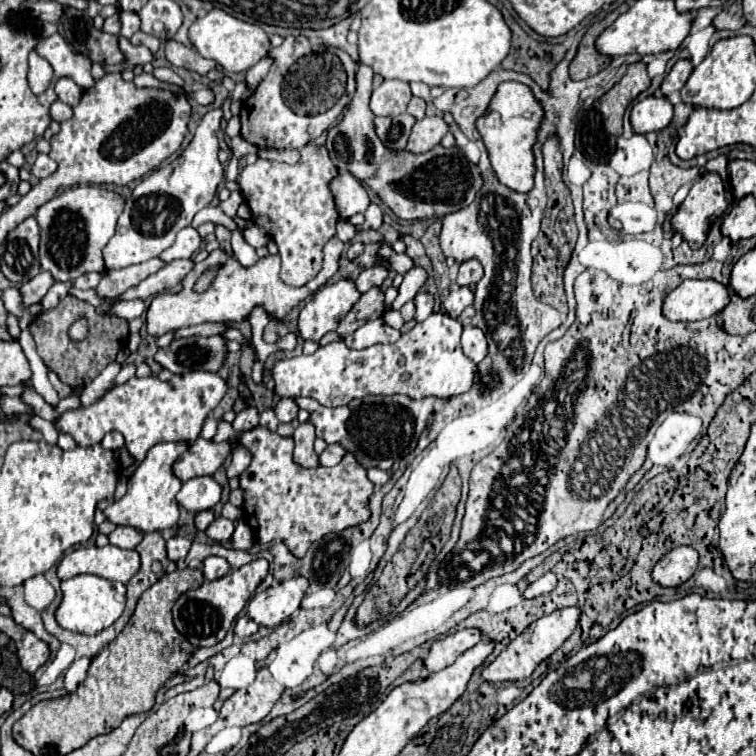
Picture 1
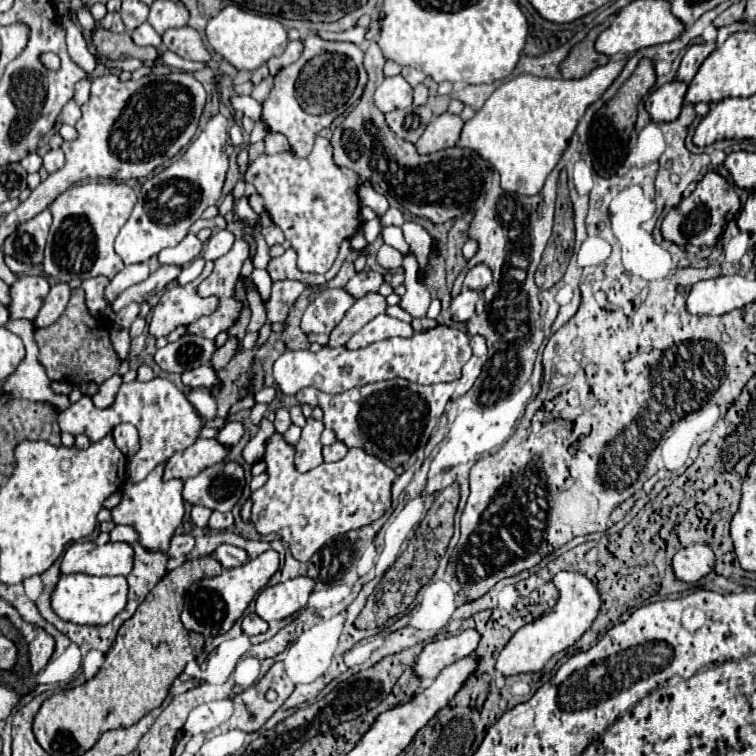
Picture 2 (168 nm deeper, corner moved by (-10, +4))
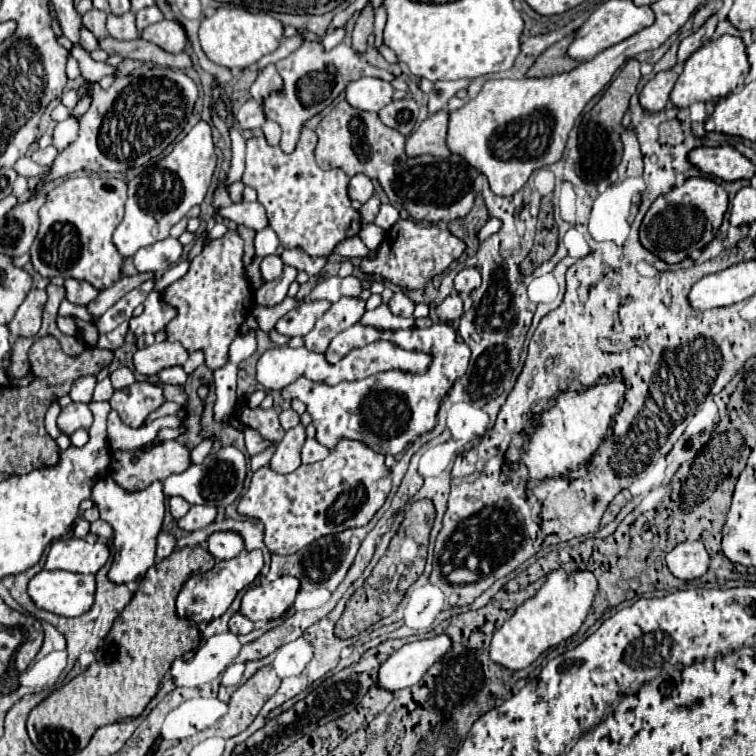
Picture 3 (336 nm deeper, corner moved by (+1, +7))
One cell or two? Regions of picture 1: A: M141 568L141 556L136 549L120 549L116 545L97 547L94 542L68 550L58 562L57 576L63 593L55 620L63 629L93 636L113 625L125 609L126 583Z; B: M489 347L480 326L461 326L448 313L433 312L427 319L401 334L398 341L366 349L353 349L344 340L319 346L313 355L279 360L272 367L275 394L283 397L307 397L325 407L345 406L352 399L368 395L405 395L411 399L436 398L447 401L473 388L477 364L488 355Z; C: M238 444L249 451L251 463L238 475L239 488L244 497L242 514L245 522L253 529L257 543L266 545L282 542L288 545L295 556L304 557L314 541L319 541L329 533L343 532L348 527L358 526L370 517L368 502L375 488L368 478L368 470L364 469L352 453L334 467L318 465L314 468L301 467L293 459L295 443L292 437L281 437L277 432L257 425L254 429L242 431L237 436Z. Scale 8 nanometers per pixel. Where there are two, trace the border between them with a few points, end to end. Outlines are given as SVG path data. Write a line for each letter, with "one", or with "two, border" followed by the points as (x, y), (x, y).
A: two, border (61, 581), (76, 574), (89, 573), (125, 584)
B: two, border (462, 327), (460, 347), (476, 364)
C: one

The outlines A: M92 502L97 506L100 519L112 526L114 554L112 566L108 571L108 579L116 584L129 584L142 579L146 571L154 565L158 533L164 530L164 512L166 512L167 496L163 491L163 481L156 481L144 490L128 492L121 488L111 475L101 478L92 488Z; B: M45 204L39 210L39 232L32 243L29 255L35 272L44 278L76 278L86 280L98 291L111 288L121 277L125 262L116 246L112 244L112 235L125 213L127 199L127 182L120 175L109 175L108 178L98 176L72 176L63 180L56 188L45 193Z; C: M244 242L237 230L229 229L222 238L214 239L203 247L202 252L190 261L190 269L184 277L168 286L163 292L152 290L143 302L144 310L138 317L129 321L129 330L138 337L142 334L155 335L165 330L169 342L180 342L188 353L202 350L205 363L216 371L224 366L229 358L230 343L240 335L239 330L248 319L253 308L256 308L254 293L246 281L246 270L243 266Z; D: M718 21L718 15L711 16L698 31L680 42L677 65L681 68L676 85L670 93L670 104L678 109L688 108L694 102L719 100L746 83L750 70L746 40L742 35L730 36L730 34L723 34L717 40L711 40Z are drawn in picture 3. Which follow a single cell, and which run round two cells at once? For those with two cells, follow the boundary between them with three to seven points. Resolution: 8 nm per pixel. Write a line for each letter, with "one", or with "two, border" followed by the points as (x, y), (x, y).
A: one
B: one
C: two, border (162, 292), (163, 299), (176, 310), (176, 314), (164, 327), (165, 329)
D: two, border (710, 38), (698, 47), (683, 62), (682, 66)

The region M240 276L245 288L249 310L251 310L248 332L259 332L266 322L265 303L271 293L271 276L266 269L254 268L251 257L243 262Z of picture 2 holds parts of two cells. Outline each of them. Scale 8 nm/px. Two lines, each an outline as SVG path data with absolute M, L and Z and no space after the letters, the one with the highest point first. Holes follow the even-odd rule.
M247 258L245 262L243 262L240 276L245 288L245 297L249 304L249 310L251 310L250 323L247 327L248 332L259 332L259 329L261 329L266 322L266 306L265 302L262 301L255 282L250 278L253 270L254 264L252 258Z
M254 268L250 278L253 280L253 282L255 282L257 290L262 297L262 301L266 303L271 293L272 284L271 276L269 275L268 271L266 269Z

